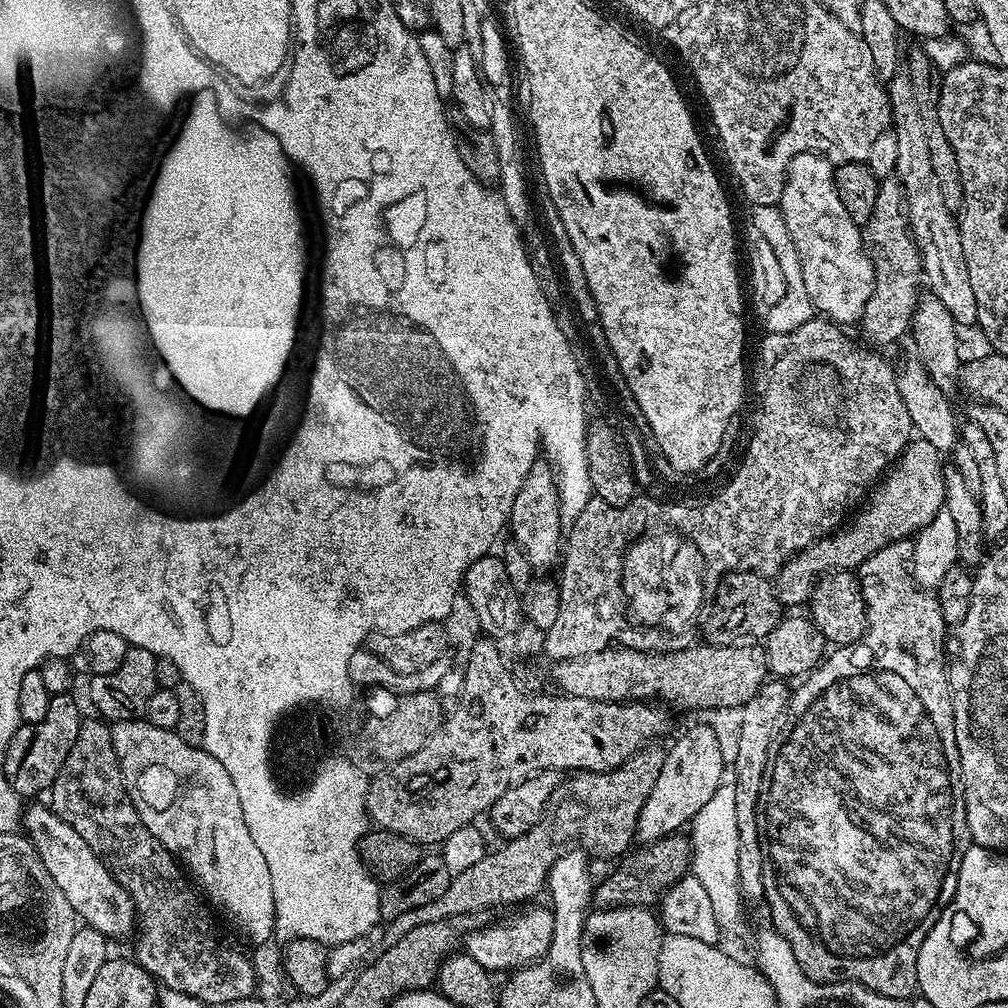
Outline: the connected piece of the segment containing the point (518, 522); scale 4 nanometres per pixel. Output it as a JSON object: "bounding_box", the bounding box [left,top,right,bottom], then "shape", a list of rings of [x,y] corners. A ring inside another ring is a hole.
{"bounding_box":[510,462,562,568],"shape":[[[538,462],[522,482],[522,486],[512,503],[510,517],[510,532],[512,528],[513,538],[520,543],[525,558],[534,567],[548,568],[555,560],[557,563],[562,552],[562,528],[560,532],[560,524],[562,525],[560,492],[556,488],[553,469],[547,463]]]}

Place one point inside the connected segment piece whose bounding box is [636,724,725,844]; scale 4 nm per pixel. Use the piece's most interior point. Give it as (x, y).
(691, 771)

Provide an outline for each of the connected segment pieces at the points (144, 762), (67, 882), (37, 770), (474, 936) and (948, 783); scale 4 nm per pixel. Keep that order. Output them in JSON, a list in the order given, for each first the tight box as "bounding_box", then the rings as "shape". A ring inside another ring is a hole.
[{"bounding_box":[111,718,276,943],"shape":[[[143,718],[121,720],[113,723],[111,730],[124,785],[142,826],[204,887],[203,895],[209,901],[212,899],[254,943],[266,943],[276,932],[270,869],[246,830],[246,818],[242,818],[224,769],[204,753],[181,744],[175,730],[159,728]]]},{"bounding_box":[23,802,138,938],"shape":[[[40,802],[29,803],[32,805],[29,808],[27,805],[23,809],[23,831],[36,847],[36,852],[42,858],[46,870],[50,870],[50,878],[54,878],[62,894],[66,894],[77,917],[87,927],[98,930],[103,936],[115,938],[115,936],[130,935],[131,937],[138,913],[128,891],[112,877],[112,871],[100,856],[94,854],[90,846],[86,846],[82,834],[78,834],[74,826],[62,822],[62,818],[57,816],[51,807],[44,805],[43,808],[36,803]]]},{"bounding_box":[2,694,82,798],"shape":[[[52,694],[48,698],[48,708],[42,722],[21,723],[20,729],[12,735],[12,741],[3,749],[4,768],[2,774],[8,785],[22,798],[36,798],[39,792],[47,793],[62,770],[62,762],[78,738],[82,713],[76,705],[75,695]],[[32,796],[32,797],[28,797]]]},{"bounding_box":[466,907,556,974],"shape":[[[551,907],[528,908],[517,916],[508,916],[497,924],[488,924],[485,928],[470,933],[466,951],[468,956],[474,958],[474,962],[478,962],[478,966],[482,966],[486,971],[493,974],[508,974],[542,959],[555,935],[556,918]]]},{"bounding_box":[756,539,970,1000],"shape":[[[911,539],[893,540],[892,543],[884,545],[884,548],[874,553],[872,557],[866,558],[860,565],[858,579],[862,598],[868,607],[868,630],[864,637],[857,642],[857,646],[862,646],[862,650],[874,662],[892,660],[892,668],[900,670],[914,684],[914,692],[922,704],[922,716],[910,716],[910,718],[912,718],[914,726],[918,726],[916,722],[920,722],[920,732],[892,732],[892,728],[896,726],[894,716],[886,716],[886,730],[880,726],[878,728],[874,726],[874,728],[864,728],[864,732],[862,732],[862,710],[864,708],[856,706],[856,702],[840,698],[840,688],[836,688],[836,682],[826,674],[826,665],[821,663],[803,677],[795,685],[794,690],[814,690],[824,700],[816,700],[816,704],[804,714],[803,718],[796,716],[798,718],[796,742],[790,742],[776,762],[776,778],[774,778],[776,784],[774,784],[774,788],[768,788],[772,791],[770,804],[766,804],[760,796],[756,807],[756,821],[762,837],[766,861],[764,865],[764,900],[766,905],[768,904],[769,914],[772,915],[771,927],[784,936],[786,942],[790,942],[790,950],[800,969],[811,980],[818,980],[821,984],[833,984],[836,980],[852,980],[856,984],[866,986],[891,1000],[908,1000],[917,991],[918,950],[922,946],[926,934],[934,926],[937,913],[951,904],[952,897],[956,895],[960,863],[970,843],[964,793],[960,783],[960,751],[956,745],[956,731],[954,730],[952,682],[949,669],[944,664],[946,625],[942,618],[940,603],[937,602],[935,595],[931,591],[921,588],[916,582],[916,577],[910,571],[912,545]],[[938,674],[940,674],[940,684],[924,684],[924,676],[938,676]]]}]

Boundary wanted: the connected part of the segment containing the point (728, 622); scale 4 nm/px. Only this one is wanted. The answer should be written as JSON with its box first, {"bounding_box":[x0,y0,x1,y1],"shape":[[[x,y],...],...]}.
{"bounding_box":[707,571,782,648],"shape":[[[736,571],[725,573],[718,582],[720,592],[720,609],[716,612],[716,620],[720,624],[712,624],[708,628],[707,643],[718,648],[731,648],[741,642],[756,642],[766,638],[778,626],[782,619],[782,605],[771,579],[759,572]]]}

